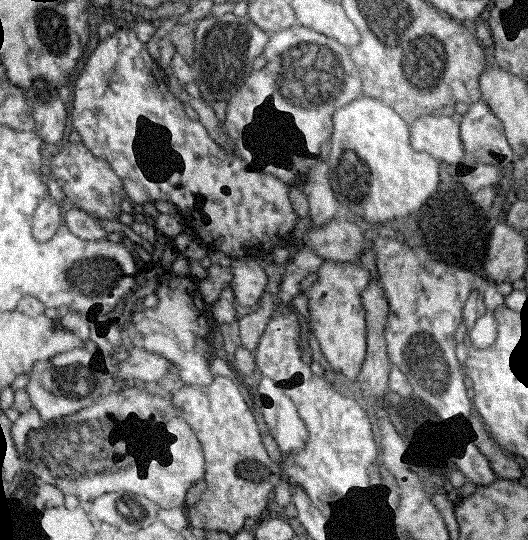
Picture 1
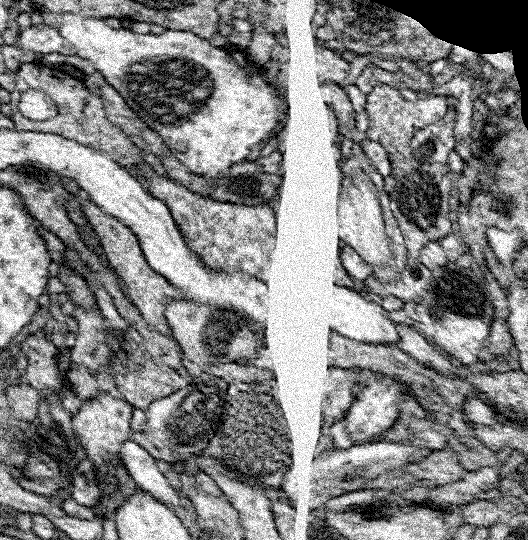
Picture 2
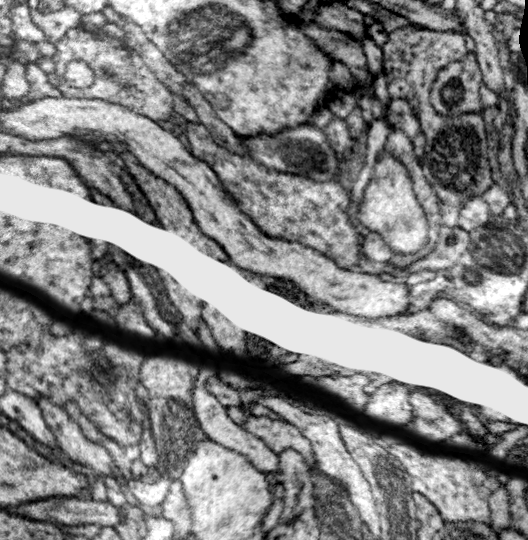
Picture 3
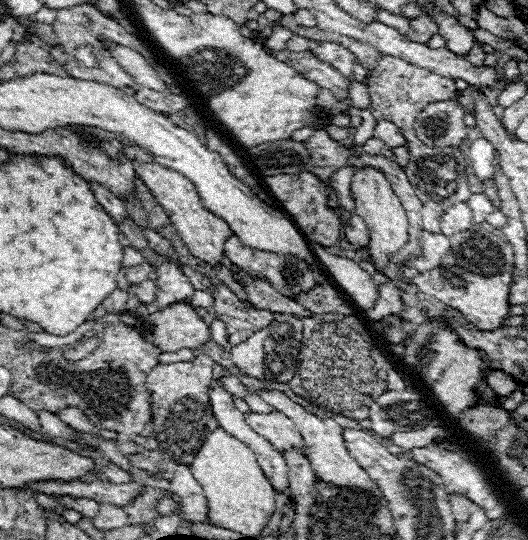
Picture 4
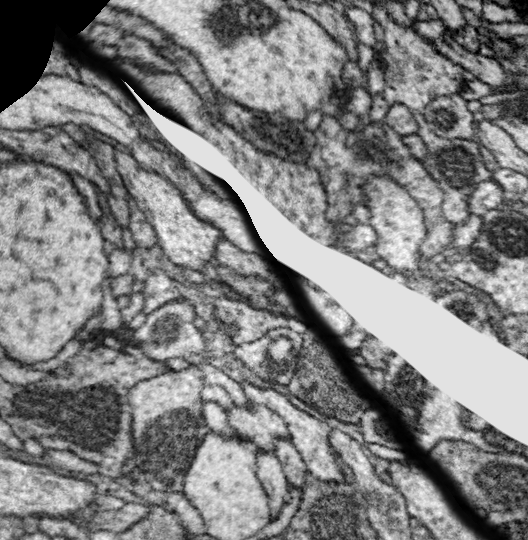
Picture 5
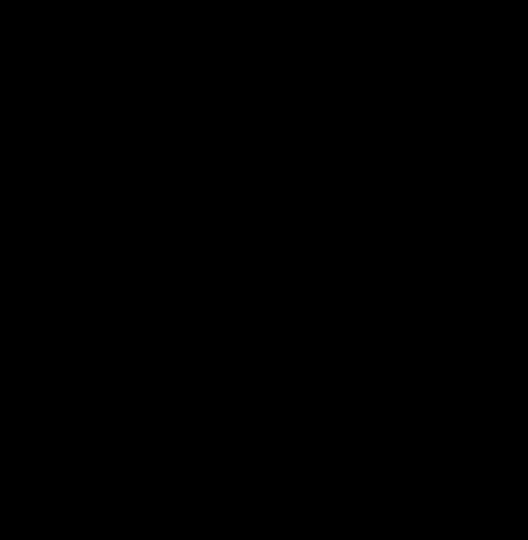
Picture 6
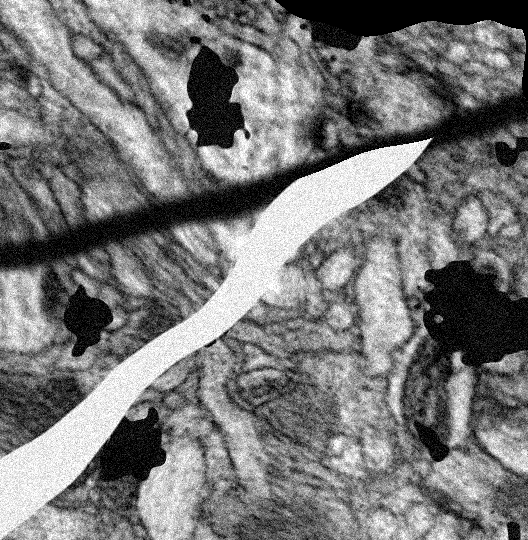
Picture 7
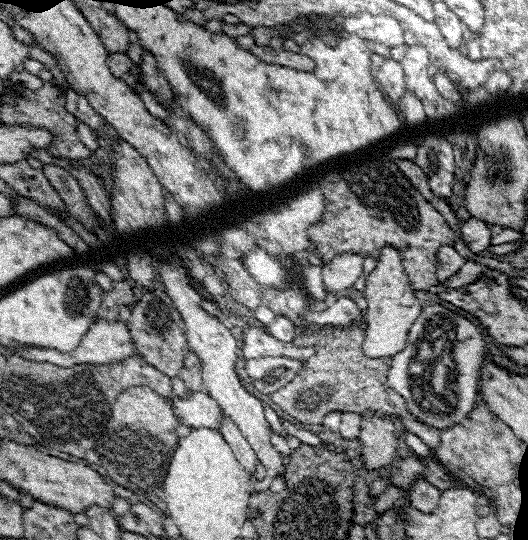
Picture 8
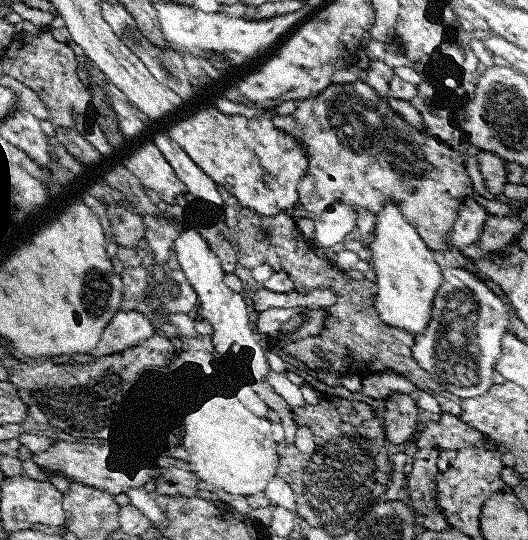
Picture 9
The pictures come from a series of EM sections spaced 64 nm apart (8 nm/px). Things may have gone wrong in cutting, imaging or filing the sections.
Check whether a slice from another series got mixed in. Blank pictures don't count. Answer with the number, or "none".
1

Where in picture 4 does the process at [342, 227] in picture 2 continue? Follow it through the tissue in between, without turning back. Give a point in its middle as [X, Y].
[377, 201]

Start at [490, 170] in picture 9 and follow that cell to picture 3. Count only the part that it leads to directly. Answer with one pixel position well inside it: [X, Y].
[475, 214]

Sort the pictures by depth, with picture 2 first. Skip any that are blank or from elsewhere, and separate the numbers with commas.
2, 3, 4, 5, 7, 8, 9

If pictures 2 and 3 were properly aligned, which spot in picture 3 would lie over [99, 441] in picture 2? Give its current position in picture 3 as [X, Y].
[167, 390]

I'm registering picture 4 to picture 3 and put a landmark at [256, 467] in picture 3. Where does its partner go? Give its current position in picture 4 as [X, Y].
[264, 471]

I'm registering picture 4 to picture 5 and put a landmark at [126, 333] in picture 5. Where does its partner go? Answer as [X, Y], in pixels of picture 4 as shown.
[144, 318]

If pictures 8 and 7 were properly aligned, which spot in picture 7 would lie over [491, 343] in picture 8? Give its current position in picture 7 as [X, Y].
[484, 374]

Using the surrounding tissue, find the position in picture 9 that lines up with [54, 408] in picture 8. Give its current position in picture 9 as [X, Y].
[84, 402]

